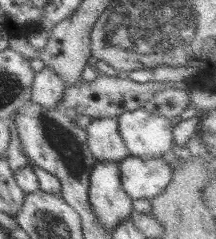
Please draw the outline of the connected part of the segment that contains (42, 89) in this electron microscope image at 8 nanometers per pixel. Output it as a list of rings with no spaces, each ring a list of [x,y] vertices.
[[[46,66],[36,71],[31,86],[31,102],[48,110],[59,106],[65,91],[65,82],[58,73]]]

